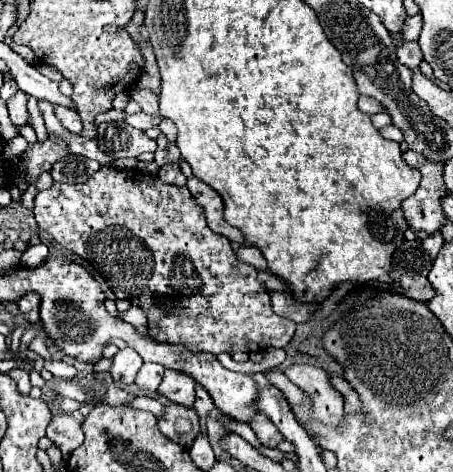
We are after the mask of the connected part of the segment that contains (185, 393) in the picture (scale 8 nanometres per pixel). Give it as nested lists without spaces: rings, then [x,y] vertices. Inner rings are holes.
[[[165,369],[165,375],[157,391],[177,405],[193,407],[195,403],[195,381],[189,375],[181,375],[173,369]]]

